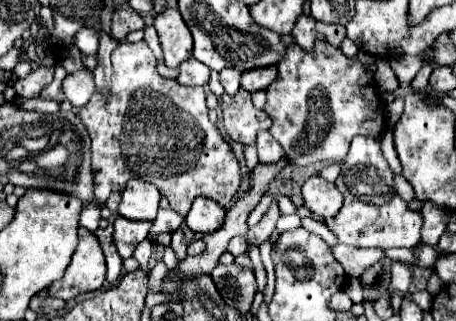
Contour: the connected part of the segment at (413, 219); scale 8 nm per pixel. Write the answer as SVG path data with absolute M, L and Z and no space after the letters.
M354 137L348 157L342 165L342 173L336 179L338 191L344 195L344 207L336 217L326 219L328 229L340 243L352 247L406 247L414 249L420 241L422 217L418 211L410 211L392 183L392 171L382 157L380 141L372 137Z

